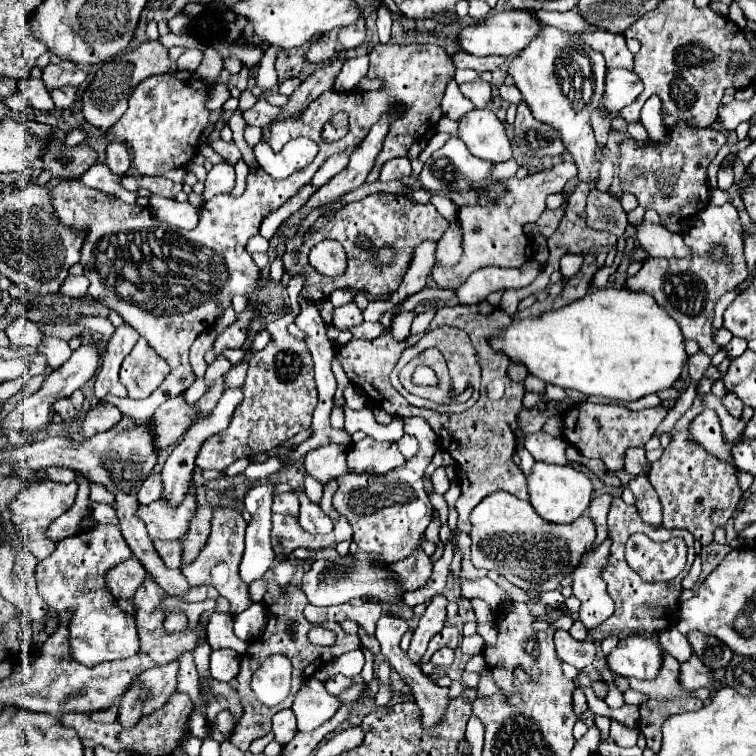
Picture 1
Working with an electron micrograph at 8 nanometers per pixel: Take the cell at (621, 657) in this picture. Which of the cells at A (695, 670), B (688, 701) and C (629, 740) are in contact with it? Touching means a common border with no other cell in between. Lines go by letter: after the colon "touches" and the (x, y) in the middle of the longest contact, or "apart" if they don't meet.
A: apart
B: touches (655, 676)
C: apart

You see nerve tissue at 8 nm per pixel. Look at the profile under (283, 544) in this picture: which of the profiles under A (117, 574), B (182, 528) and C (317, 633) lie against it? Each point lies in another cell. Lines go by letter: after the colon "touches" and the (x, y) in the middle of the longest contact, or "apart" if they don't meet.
A: apart
B: apart
C: apart

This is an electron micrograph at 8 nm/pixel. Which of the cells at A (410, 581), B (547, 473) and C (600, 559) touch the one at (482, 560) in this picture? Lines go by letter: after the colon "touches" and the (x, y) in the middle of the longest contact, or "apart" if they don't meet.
A: apart
B: touches (552, 521)
C: touches (579, 561)

